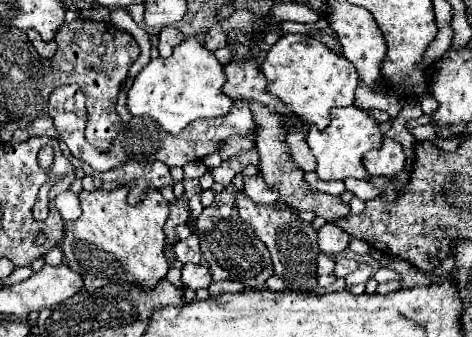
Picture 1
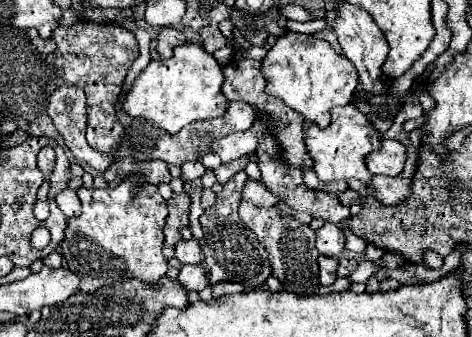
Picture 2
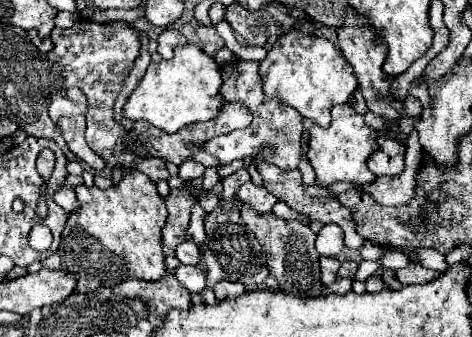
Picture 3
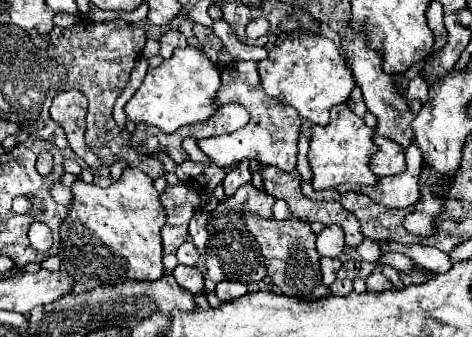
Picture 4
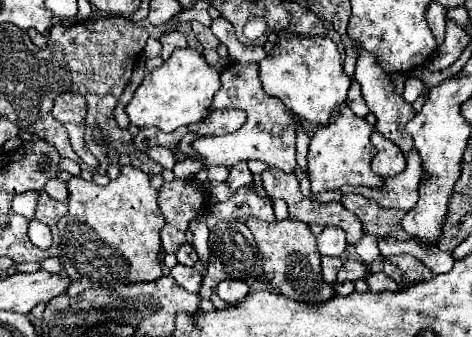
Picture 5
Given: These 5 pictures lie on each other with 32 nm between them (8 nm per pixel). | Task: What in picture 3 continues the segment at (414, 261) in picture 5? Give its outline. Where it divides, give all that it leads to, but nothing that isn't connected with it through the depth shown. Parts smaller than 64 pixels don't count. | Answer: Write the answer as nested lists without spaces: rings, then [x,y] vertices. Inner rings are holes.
[[[392,250],[392,252],[384,252],[384,256],[378,260],[378,264],[392,268],[392,270],[398,270],[398,268],[406,268],[410,264],[410,260],[406,254]]]

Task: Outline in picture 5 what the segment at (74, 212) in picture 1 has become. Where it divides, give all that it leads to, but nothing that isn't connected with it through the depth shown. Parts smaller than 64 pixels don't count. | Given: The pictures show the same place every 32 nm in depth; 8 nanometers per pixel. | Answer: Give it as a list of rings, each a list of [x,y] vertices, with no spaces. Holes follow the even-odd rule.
[[[52,178],[52,180],[46,182],[46,192],[48,192],[50,196],[54,196],[56,200],[62,200],[62,202],[66,202],[66,198],[68,198],[66,184],[64,184],[62,180],[58,180],[58,178]]]

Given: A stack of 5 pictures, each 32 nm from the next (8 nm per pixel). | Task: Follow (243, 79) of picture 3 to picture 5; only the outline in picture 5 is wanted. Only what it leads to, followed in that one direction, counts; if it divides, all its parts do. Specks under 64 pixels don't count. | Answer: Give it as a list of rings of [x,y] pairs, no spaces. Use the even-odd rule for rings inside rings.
[[[230,62],[228,68],[220,76],[222,88],[214,96],[212,110],[220,108],[240,108],[246,112],[246,124],[238,128],[232,134],[224,136],[200,136],[192,142],[192,150],[198,154],[198,158],[188,156],[188,160],[198,160],[206,168],[210,166],[234,166],[238,162],[250,162],[250,160],[262,160],[268,166],[280,168],[286,174],[294,172],[296,166],[296,126],[294,126],[294,114],[292,110],[274,96],[268,96],[260,84],[258,64],[234,64]]]

